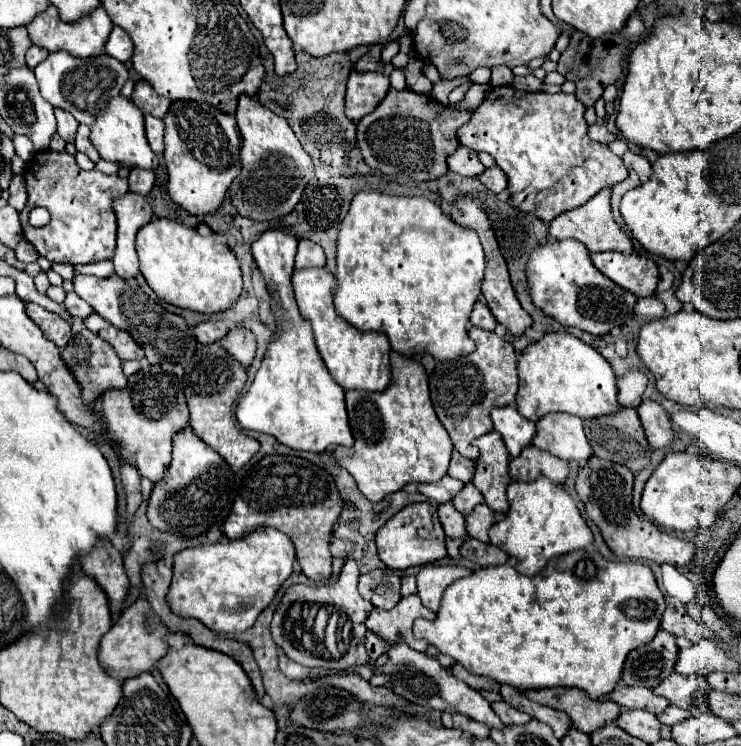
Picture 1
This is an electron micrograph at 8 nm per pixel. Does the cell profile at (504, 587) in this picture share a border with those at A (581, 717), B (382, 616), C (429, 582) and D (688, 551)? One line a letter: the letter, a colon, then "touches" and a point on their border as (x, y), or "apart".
A: touches (566, 687)
B: touches (413, 631)
C: touches (448, 586)
D: touches (634, 559)

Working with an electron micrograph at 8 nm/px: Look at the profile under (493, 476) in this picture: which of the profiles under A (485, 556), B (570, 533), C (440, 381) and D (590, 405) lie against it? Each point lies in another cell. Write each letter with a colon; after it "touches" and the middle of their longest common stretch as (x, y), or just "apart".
A: apart
B: touches (507, 497)
C: touches (476, 446)
D: apart

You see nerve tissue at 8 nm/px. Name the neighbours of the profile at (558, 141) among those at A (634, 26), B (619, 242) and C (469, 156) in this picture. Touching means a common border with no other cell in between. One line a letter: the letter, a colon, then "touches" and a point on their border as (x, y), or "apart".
A: touches (579, 100)
B: touches (579, 205)
C: touches (469, 147)

